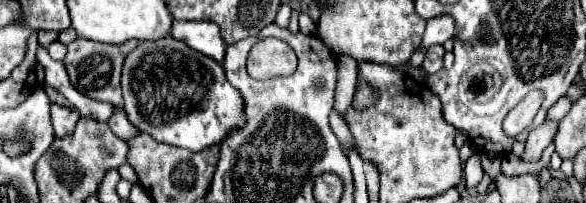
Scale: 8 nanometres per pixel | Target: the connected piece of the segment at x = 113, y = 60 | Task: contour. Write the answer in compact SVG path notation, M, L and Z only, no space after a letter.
M75 39L67 45L67 55L63 59L65 69L69 73L71 85L97 101L107 101L115 107L123 107L123 99L121 99L121 85L119 85L119 77L121 77L121 65L127 57L129 51L133 51L133 47L137 45L137 41L127 41L125 45L109 45L109 43L95 43L89 39Z

